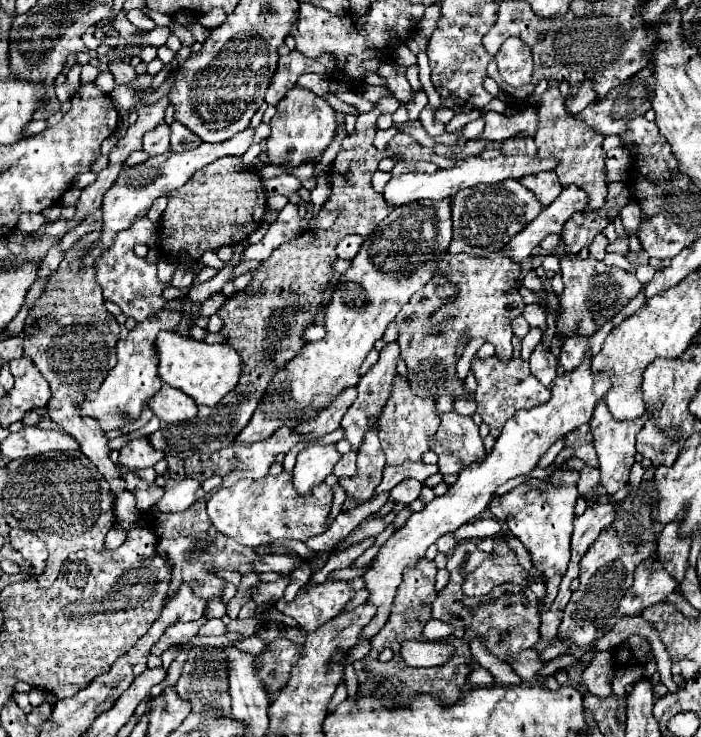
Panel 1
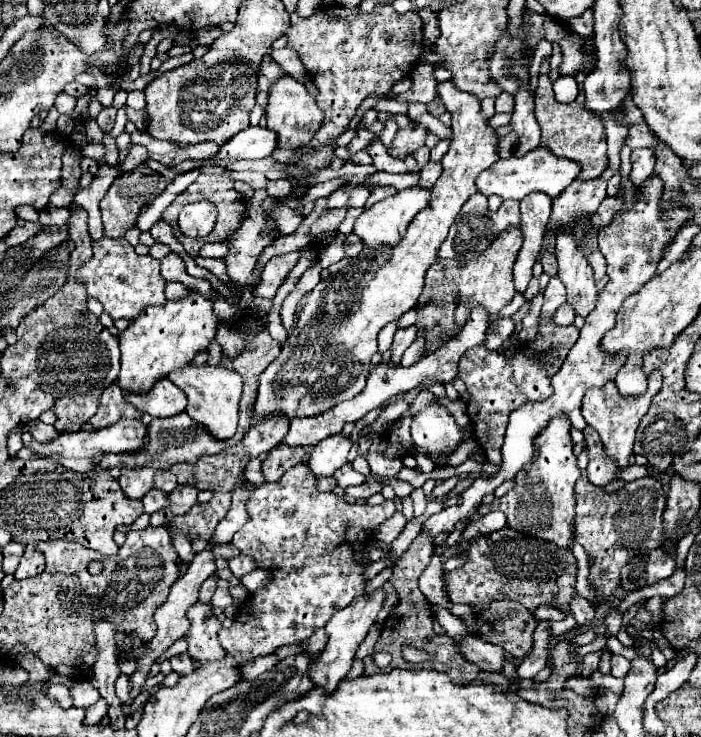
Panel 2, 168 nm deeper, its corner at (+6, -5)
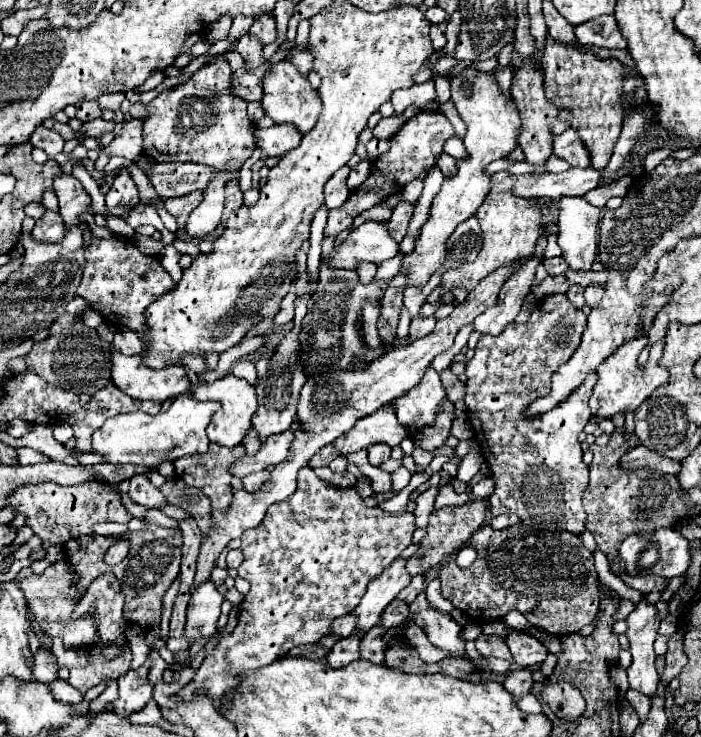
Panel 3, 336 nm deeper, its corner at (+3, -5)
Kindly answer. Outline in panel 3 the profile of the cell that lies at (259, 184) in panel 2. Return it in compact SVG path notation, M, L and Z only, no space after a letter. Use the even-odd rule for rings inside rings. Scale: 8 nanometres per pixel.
M168 162L168 164L154 164L146 170L146 176L158 196L174 198L184 196L194 190L204 190L208 182L214 178L214 170L206 170L202 164L186 164L186 162Z

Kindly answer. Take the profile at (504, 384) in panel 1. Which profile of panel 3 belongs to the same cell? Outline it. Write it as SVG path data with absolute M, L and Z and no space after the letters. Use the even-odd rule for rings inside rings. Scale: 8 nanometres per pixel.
M554 294L544 300L544 304L538 306L538 318L530 318L528 322L518 326L516 334L516 322L510 322L502 334L498 336L482 336L476 354L472 360L466 362L466 408L468 408L468 422L474 430L474 438L480 442L480 452L494 472L496 490L490 496L490 512L492 516L500 516L504 512L518 514L522 524L534 526L540 530L570 530L574 534L582 534L586 514L582 510L582 494L588 486L588 466L582 462L582 446L578 442L580 432L584 430L586 422L590 422L590 408L588 400L592 394L586 394L586 386L574 390L564 402L554 406L550 412L538 414L534 418L526 418L526 408L542 396L546 396L551 390L551 378L554 370L562 362L568 362L574 350L578 348L578 342L582 338L582 332L586 328L586 316L582 310L574 308L570 300L564 294Z

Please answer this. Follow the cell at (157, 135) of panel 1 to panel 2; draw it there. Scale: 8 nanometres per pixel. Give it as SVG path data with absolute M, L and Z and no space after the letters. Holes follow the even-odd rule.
M135 144L129 152L129 156L121 162L121 172L131 172L131 170L135 170L135 166L141 166L145 160L149 160L149 150L145 146Z

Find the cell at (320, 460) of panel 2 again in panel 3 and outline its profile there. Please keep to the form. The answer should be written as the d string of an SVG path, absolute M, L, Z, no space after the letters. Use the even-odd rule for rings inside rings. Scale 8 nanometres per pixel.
M382 406L374 414L360 418L354 428L350 428L334 444L340 452L356 452L368 448L374 442L384 442L388 446L398 446L406 438L406 428L398 424L394 408Z

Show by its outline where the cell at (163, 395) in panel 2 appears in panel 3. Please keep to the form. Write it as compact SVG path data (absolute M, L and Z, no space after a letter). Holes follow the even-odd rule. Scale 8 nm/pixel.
M112 352L112 372L110 372L110 378L112 382L122 390L126 392L128 396L136 398L136 400L158 400L158 402L164 402L168 398L176 398L178 394L184 394L188 392L190 388L190 382L186 378L186 368L182 366L164 366L160 370L154 370L154 368L148 368L144 362L142 362L142 354L132 354L132 356L126 356L122 352Z

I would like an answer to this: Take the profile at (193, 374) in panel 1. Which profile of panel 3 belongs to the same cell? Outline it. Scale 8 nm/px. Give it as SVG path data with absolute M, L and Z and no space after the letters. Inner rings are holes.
M232 374L212 382L212 384L198 384L198 388L194 390L194 398L202 398L202 400L218 400L222 404L222 408L214 414L210 426L208 426L208 438L210 442L216 442L220 446L226 448L234 448L238 444L242 444L246 432L252 428L252 416L254 410L258 408L256 402L256 392L254 386L250 386L246 380L240 380Z

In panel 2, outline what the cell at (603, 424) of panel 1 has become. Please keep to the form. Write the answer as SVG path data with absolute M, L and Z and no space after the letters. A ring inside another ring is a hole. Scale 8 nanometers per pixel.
M653 372L649 376L649 388L643 396L639 398L619 398L619 392L615 390L615 384L603 386L603 390L587 390L583 398L583 418L589 426L593 426L605 446L605 454L615 460L617 468L623 470L629 466L629 454L633 452L633 442L635 442L635 432L639 426L639 420L647 414L651 406L651 398L661 390L661 372Z

